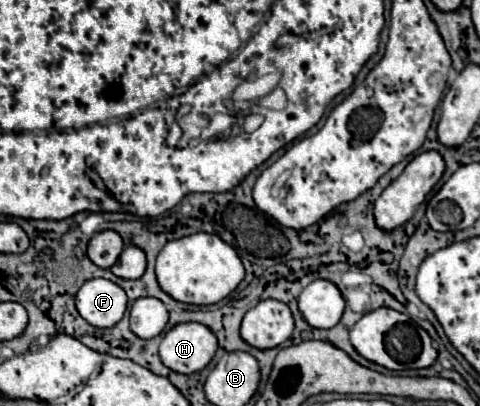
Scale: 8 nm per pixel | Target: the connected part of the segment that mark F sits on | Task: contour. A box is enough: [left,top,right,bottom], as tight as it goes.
[76,278,126,328]

